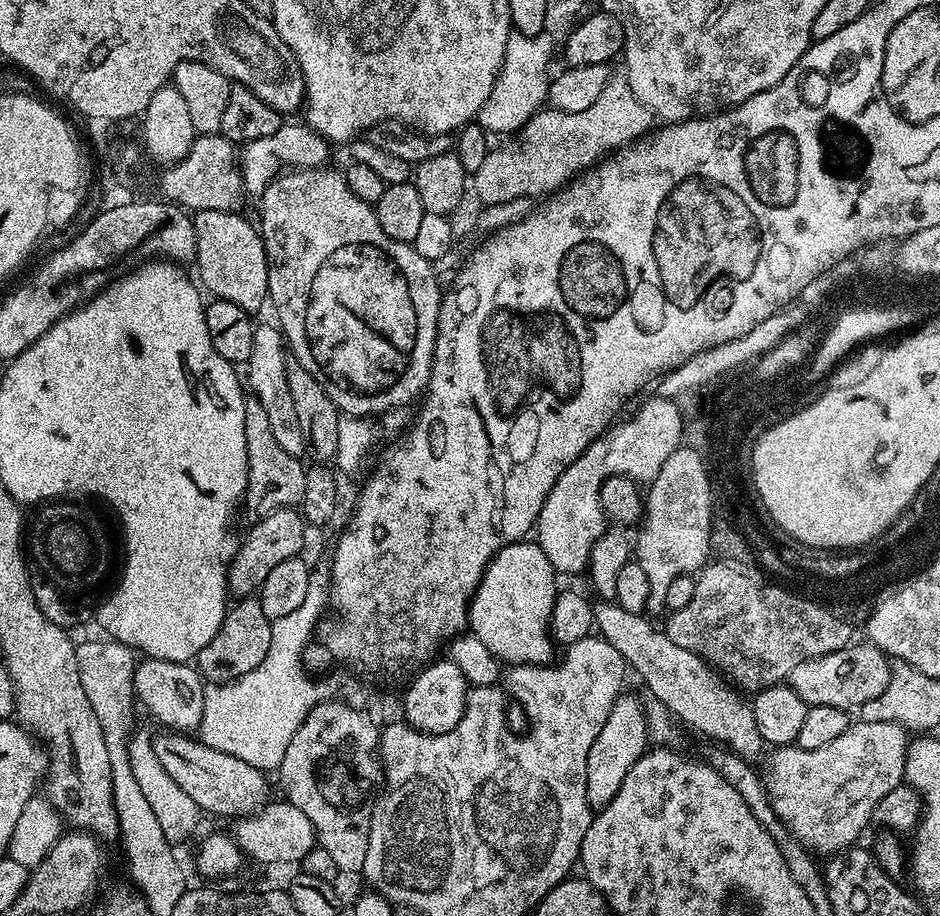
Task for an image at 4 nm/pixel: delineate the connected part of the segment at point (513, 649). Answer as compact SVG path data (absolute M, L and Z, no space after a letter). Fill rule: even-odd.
M535 542L505 544L504 549L488 564L479 586L476 587L476 593L472 596L472 603L468 605L471 635L477 636L482 646L486 646L486 650L490 650L490 654L494 654L496 659L505 665L553 663L554 641L550 635L550 625L552 607L558 591L556 579L558 579L558 573L539 544Z

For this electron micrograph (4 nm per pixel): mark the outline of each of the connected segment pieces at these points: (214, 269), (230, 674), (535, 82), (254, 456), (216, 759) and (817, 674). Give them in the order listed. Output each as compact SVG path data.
M200 210L192 216L196 235L195 275L205 293L213 292L215 299L234 302L234 306L256 314L268 300L268 255L259 227L239 214L236 210Z
M255 595L237 599L225 612L218 634L214 634L214 638L210 638L210 642L206 642L206 646L202 646L202 650L196 655L195 667L205 681L213 684L231 684L232 681L242 678L242 674L250 674L250 670L254 670L254 666L259 666L262 658L266 658L266 653L270 650L271 633L272 621L266 618L266 614L262 614L259 599Z
M514 30L508 36L503 66L495 78L489 97L479 108L476 119L486 132L515 133L545 105L550 83L548 68L554 52L554 42L548 35L549 33L543 32L537 36L528 36Z
M254 398L245 399L244 417L246 418L246 458L248 459L248 485L242 501L242 516L248 522L266 518L279 508L290 508L299 505L306 494L306 464L301 457L286 454L270 430L270 422L262 402Z
M164 734L156 736L152 741L154 754L158 754L158 762L162 762L162 770L178 782L179 788L186 790L196 803L201 813L212 816L251 816L269 803L268 779L259 768L250 766L250 762L242 762L242 758L234 758L234 754L226 754L222 750L214 750L206 746L199 738L189 738L184 734Z
M856 642L834 654L822 654L818 658L810 658L794 666L794 670L788 675L787 683L792 685L794 694L798 694L798 698L802 698L810 706L834 706L845 710L859 709L862 704L878 698L887 689L893 670L889 657L885 656L881 648L874 648L868 642L863 643Z

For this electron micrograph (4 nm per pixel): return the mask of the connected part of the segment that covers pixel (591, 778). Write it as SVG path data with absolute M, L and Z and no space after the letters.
M621 694L610 710L610 718L606 718L606 726L602 726L598 738L594 738L594 746L590 746L590 754L586 754L586 798L593 810L605 808L618 794L622 782L626 782L626 774L649 751L648 713L645 701L636 696Z

